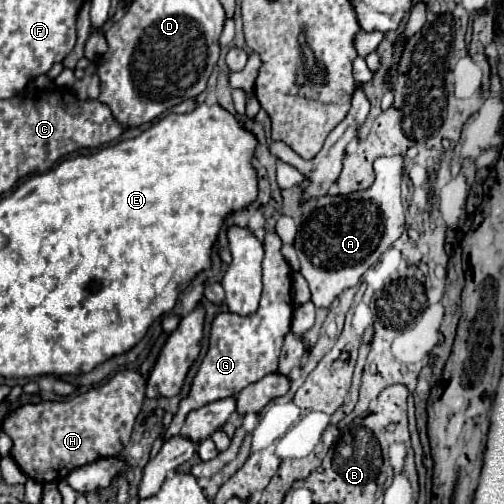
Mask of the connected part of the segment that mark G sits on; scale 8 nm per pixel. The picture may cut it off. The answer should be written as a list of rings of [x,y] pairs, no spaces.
[[[265,232],[263,248],[263,294],[259,308],[251,316],[235,316],[233,312],[221,312],[211,322],[209,350],[201,360],[195,378],[191,382],[191,392],[179,402],[179,410],[173,416],[171,426],[165,432],[165,438],[177,436],[187,414],[209,402],[237,396],[245,386],[261,380],[263,376],[277,370],[279,352],[283,346],[285,334],[291,330],[293,316],[293,290],[291,290],[291,266],[281,254],[281,238],[275,232]]]

